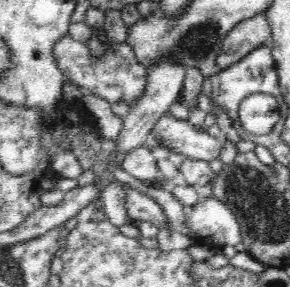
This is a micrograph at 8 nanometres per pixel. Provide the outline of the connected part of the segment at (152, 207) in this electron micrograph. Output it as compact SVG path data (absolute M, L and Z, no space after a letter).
M127 186L125 203L128 218L132 223L137 224L141 221L150 221L159 229L168 228L169 224L161 206L152 197Z

